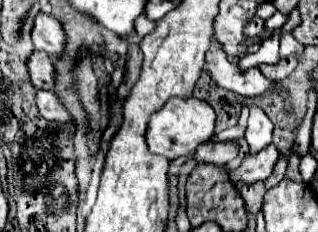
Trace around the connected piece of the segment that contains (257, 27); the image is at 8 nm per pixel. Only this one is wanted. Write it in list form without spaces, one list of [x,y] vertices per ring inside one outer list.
[[[254,17],[248,25],[244,27],[244,34],[246,36],[259,36],[262,39],[269,38],[271,36],[270,32],[265,32],[264,30],[264,20],[259,17]]]

